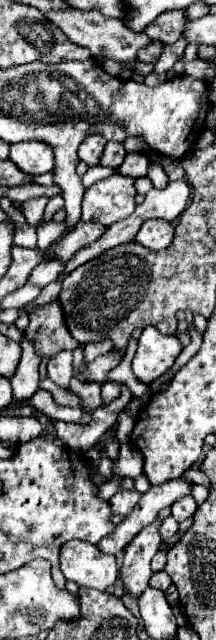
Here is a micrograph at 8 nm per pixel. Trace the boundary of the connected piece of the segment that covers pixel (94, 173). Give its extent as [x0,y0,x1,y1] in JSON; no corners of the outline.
[83,166,115,186]

